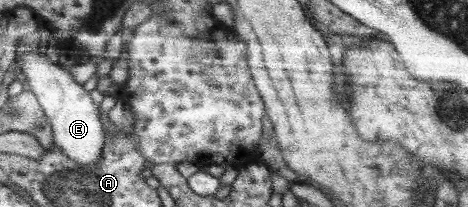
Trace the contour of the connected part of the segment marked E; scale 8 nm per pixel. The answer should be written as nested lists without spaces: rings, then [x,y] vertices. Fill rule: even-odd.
[[[36,51],[18,56],[18,66],[24,72],[27,88],[34,92],[50,118],[55,133],[55,145],[81,166],[96,165],[104,154],[104,128],[100,124],[100,112],[86,92],[74,79],[71,72],[60,64],[51,62],[46,54]]]

